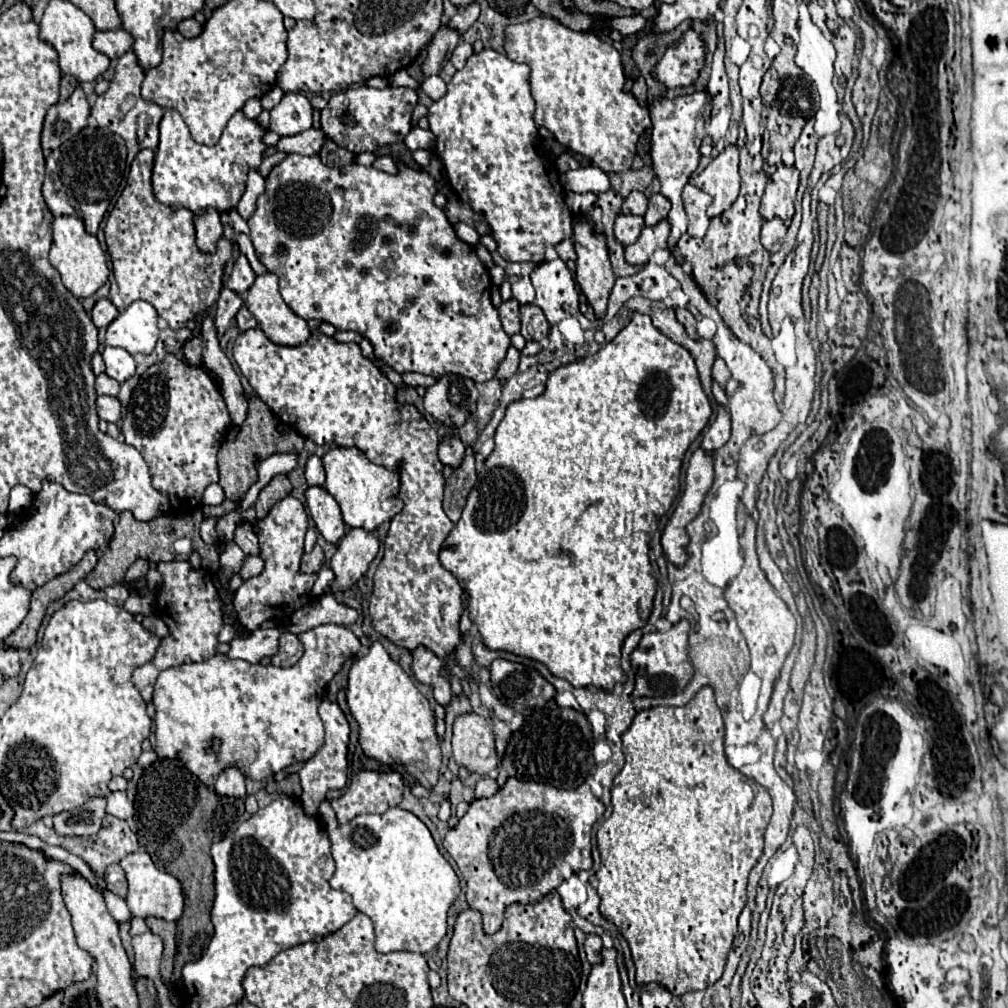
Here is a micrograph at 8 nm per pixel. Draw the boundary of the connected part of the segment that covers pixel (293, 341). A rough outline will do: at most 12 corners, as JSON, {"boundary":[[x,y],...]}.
{"boundary":[[266,272],[246,292],[262,332],[280,346],[304,344],[310,328]]}

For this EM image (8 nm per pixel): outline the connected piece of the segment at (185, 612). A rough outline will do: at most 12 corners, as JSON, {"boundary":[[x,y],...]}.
{"boundary":[[160,562],[154,612],[170,636],[132,682],[146,702],[162,670],[212,658],[224,626],[206,570]]}

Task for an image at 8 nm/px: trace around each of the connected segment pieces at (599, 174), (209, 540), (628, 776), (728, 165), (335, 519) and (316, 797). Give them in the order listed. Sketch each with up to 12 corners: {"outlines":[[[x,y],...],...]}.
{"outlines":[[[576,168],[564,176],[570,192],[606,192],[608,174],[600,168]],[[218,518],[202,521],[200,536],[206,544],[216,542]],[[714,690],[634,716],[590,876],[636,982],[720,980],[772,816]],[[726,146],[696,178],[714,202],[728,210],[740,192],[738,148]],[[324,488],[306,490],[310,518],[326,542],[346,532],[340,506]],[[322,702],[324,746],[304,762],[308,816],[332,788],[344,788],[350,726],[336,702]]]}

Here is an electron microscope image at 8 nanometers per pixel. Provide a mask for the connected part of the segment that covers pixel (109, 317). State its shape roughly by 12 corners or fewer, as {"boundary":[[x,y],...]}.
{"boundary":[[108,298],[94,304],[90,316],[96,328],[104,328],[118,316]]}

